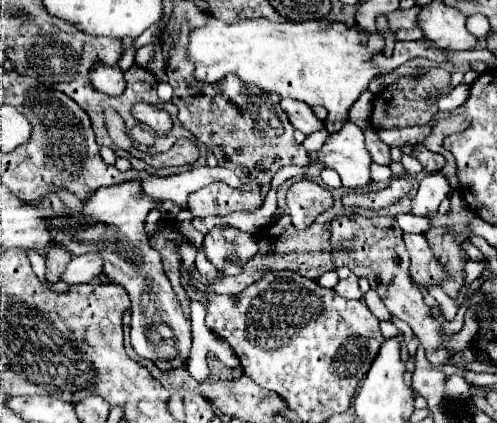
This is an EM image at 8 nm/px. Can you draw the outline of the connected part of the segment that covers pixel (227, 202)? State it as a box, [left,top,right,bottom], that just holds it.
[187,183,263,217]

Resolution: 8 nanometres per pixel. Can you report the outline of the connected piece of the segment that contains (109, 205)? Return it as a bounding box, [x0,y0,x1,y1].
[49,179,191,365]

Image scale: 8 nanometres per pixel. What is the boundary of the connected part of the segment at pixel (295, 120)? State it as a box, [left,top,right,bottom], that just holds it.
[281,99,325,135]

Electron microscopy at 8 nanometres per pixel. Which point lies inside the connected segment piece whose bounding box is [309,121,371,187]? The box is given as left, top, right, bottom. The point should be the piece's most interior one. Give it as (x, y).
(344, 152)

